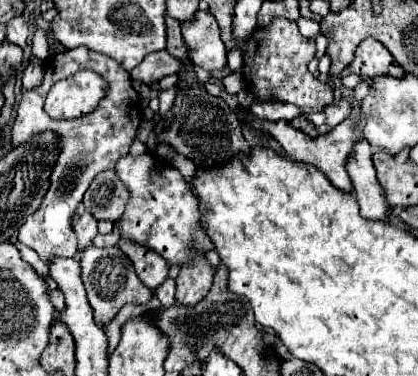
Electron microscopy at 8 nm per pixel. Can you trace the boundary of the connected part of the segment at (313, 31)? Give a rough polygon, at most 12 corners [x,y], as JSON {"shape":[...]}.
{"shape":[[300,17],[298,29],[304,37],[316,39],[320,25]]}

